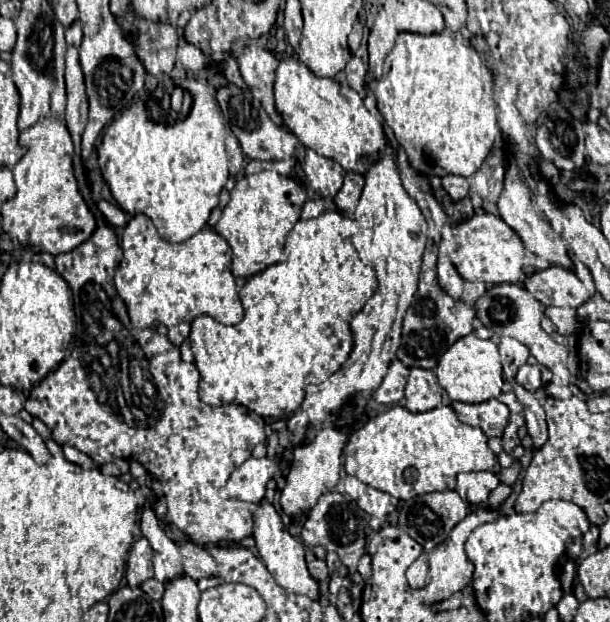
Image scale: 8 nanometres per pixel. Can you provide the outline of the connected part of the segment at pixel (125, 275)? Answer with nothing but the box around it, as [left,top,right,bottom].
[115,214,245,328]

